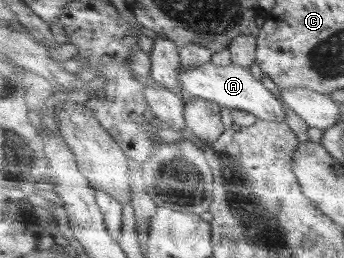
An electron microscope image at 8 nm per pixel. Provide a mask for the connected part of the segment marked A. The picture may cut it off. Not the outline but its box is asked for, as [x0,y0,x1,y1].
[179,62,289,123]

